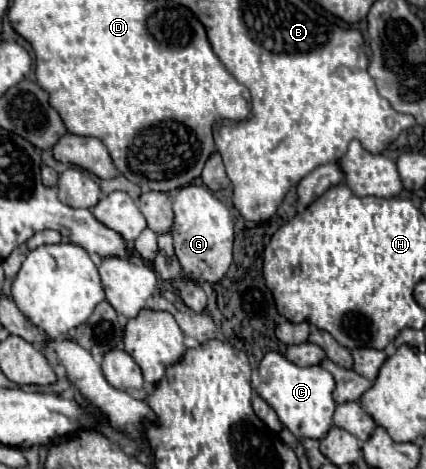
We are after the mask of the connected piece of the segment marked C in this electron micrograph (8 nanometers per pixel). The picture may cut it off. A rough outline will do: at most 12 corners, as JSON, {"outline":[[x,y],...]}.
{"outline":[[281,353],[257,393],[299,439],[333,427],[335,379]]}

